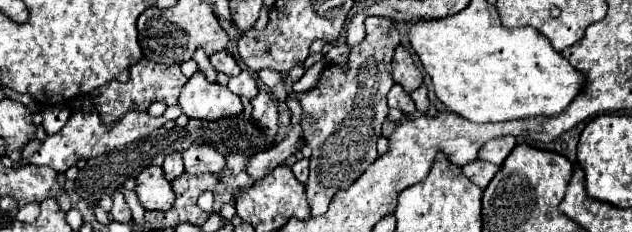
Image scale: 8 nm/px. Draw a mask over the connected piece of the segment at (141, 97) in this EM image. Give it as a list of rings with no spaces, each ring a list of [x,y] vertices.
[[[141,59],[139,63],[131,65],[129,73],[131,73],[131,79],[127,83],[112,80],[86,94],[93,99],[94,110],[101,115],[105,125],[113,125],[115,121],[119,121],[131,107],[139,107],[141,111],[145,111],[151,101],[163,101],[167,105],[175,105],[183,83],[187,83],[187,77],[179,71],[179,67],[175,67],[175,65],[159,65],[159,63],[149,61],[149,59]]]

